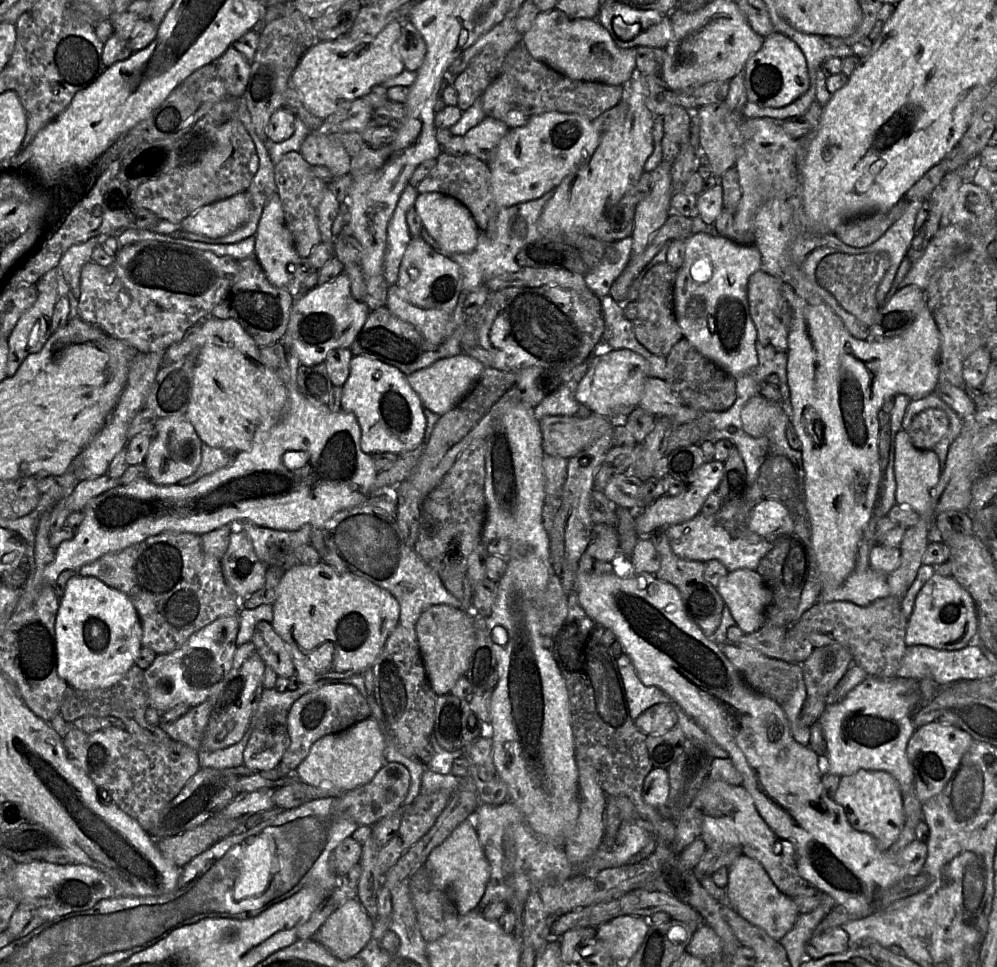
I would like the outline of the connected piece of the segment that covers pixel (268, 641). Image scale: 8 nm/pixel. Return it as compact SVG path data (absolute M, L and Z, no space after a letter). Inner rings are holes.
M259 621L251 641L266 666L289 679L295 672L291 651L287 643L274 631L271 622Z

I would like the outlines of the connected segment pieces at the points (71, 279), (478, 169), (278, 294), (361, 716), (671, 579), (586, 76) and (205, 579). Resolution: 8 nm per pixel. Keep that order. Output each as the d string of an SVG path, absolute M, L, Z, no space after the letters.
M92 237L85 242L72 245L62 255L57 269L75 298L80 297L80 275L84 264L91 260L93 249L102 244L102 237Z
M442 152L436 161L435 167L417 185L419 194L437 192L459 200L469 210L479 230L485 230L488 221L494 219L498 211L491 192L491 172L488 164L470 154L452 156L445 152Z
M255 256L239 260L239 270L222 301L211 311L217 319L233 319L254 340L258 347L278 342L289 321L293 295L287 288L273 286Z
M331 684L304 694L287 712L290 744L278 766L283 774L294 774L308 756L315 741L329 734L342 732L354 724L371 717L367 700L359 690L349 684Z
M666 528L655 529L647 538L653 543L660 557L661 564L655 577L660 581L674 585L678 589L688 617L699 626L706 637L711 638L720 625L725 603L717 589L705 580L703 562L682 559L672 551L666 535Z
M557 9L540 12L522 41L534 59L572 80L624 85L636 69L636 48L618 47L595 19L571 18Z
M162 532L160 534L150 536L145 540L136 543L134 545L128 546L120 551L107 553L97 560L83 565L78 570L78 574L81 576L93 576L101 580L107 586L114 588L123 592L131 601L135 607L142 625L142 646L151 648L157 654L164 654L173 652L174 650L180 648L192 634L202 629L206 625L215 621L216 619L224 616L234 616L238 615L241 607L241 600L228 586L222 572L221 560L215 556L208 554L204 551L202 547L201 535L197 535L189 532Z

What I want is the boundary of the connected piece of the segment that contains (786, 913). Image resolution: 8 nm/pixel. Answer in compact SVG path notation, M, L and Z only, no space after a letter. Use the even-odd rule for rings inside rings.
M741 854L728 869L726 893L729 904L748 922L780 940L794 927L800 914L794 901L779 891L763 865L753 858Z

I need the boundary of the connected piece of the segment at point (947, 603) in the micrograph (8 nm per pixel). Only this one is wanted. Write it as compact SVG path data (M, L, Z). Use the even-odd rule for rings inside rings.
M931 573L917 594L907 621L906 646L925 645L939 650L960 650L974 642L977 634L976 608L970 594L954 578Z

